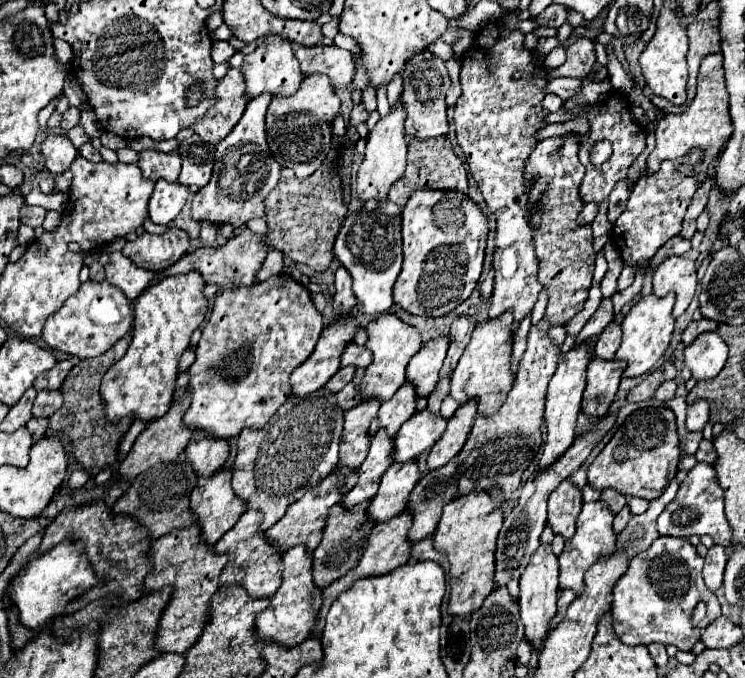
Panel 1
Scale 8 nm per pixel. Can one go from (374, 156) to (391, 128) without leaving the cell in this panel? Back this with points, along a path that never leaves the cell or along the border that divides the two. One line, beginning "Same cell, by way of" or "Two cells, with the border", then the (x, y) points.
Same cell, by way of (385, 142)

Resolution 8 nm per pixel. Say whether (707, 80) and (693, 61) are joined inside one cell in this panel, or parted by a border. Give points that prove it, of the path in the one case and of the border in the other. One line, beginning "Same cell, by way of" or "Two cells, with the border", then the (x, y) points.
Two cells, with the border (684, 109), (690, 105), (690, 101), (695, 97), (696, 81), (701, 62), (709, 54), (720, 53)

